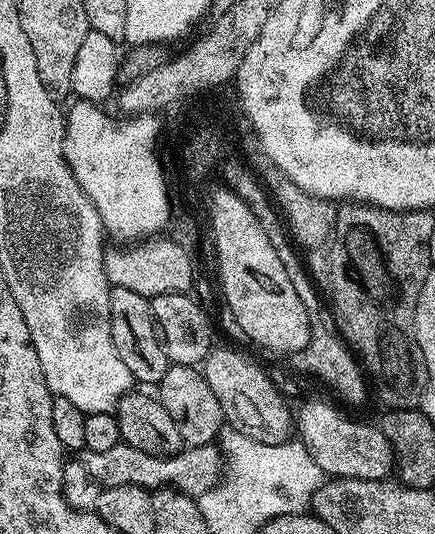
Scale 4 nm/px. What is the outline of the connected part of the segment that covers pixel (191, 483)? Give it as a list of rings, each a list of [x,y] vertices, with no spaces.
[[[122,442],[111,446],[111,450],[85,452],[83,462],[98,484],[106,488],[128,484],[150,490],[173,488],[194,498],[200,498],[217,487],[223,476],[223,460],[216,443],[198,448],[185,446],[174,456],[156,456],[143,454],[143,450],[135,450],[135,446]]]

